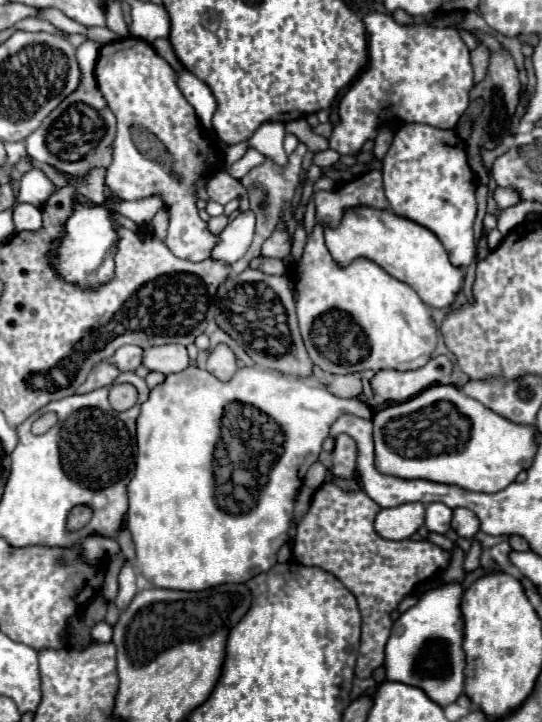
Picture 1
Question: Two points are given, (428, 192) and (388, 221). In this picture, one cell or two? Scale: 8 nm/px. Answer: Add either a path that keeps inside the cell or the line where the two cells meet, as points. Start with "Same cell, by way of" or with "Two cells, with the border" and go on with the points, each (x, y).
Two cells, with the border (390, 208), (398, 216), (409, 218), (431, 230), (444, 245), (452, 266), (460, 268)

